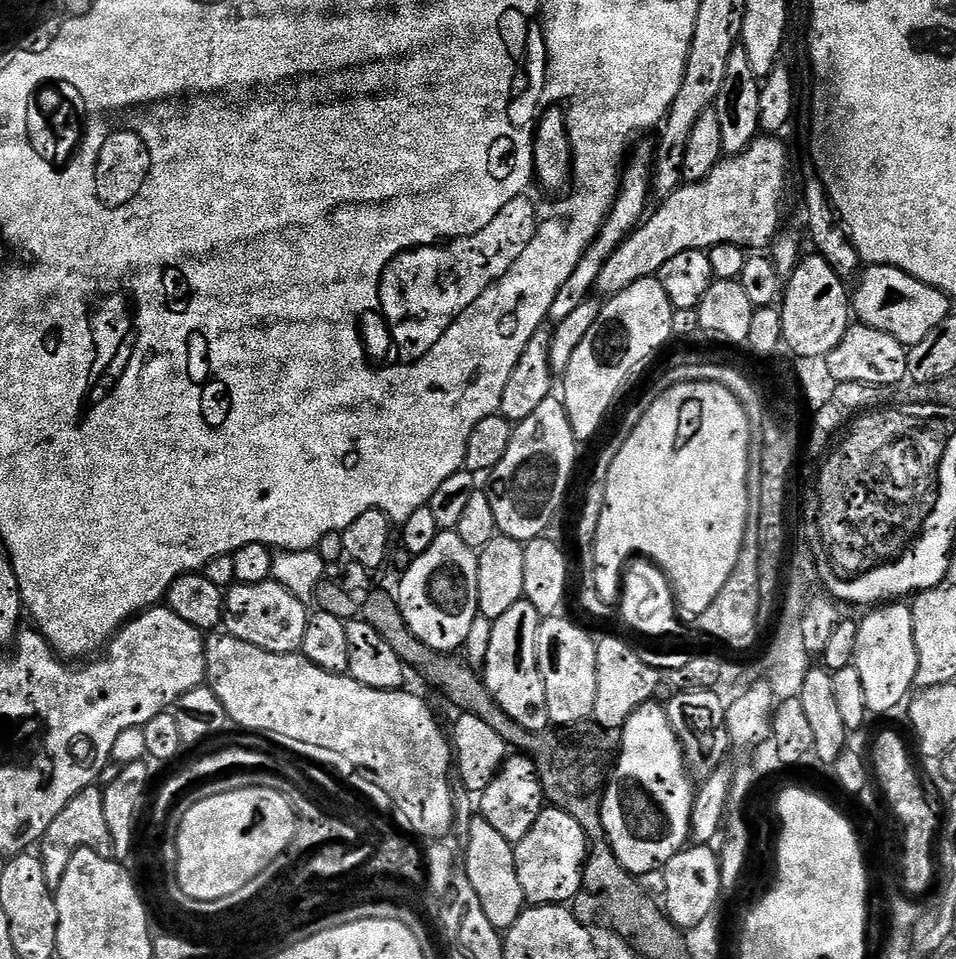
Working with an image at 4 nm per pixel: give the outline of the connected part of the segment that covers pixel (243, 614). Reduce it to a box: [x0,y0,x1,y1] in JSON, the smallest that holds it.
[222,579,309,656]

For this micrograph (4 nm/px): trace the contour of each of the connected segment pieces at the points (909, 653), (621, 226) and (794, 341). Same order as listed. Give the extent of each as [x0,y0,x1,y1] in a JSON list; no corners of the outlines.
[[854,602,918,713],[548,143,654,325],[779,254,850,358]]

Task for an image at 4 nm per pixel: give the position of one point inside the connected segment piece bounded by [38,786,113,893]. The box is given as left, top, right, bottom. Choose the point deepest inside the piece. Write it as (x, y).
(82, 824)

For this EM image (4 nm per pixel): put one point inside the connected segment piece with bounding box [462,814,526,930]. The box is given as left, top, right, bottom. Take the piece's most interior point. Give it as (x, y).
(491, 863)

